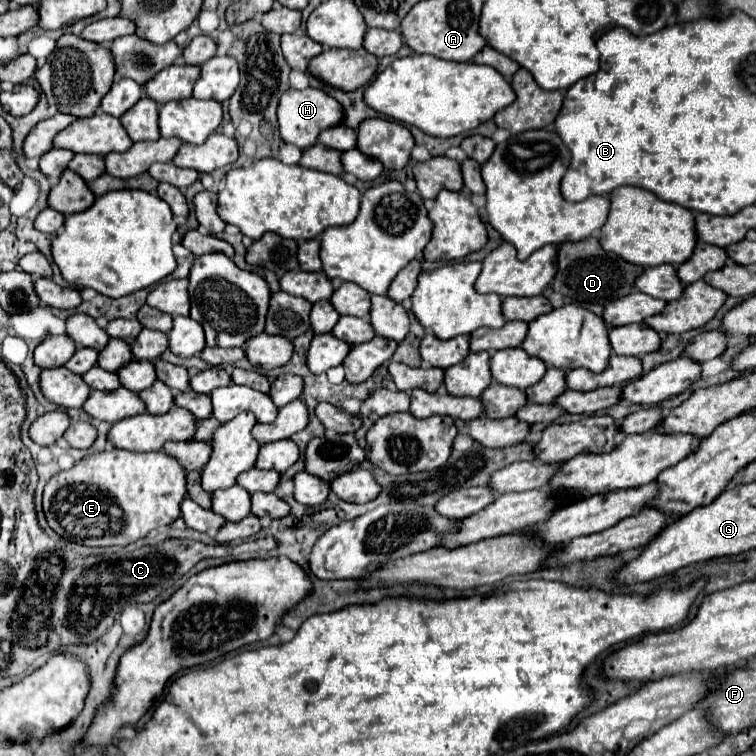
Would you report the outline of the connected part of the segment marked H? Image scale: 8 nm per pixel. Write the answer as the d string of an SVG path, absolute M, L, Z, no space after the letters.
M306 88L306 90L286 90L280 98L278 104L278 128L280 128L280 136L284 142L294 144L298 148L308 148L318 140L318 134L324 128L336 126L342 122L342 106L328 96L324 90L314 90L314 88Z

